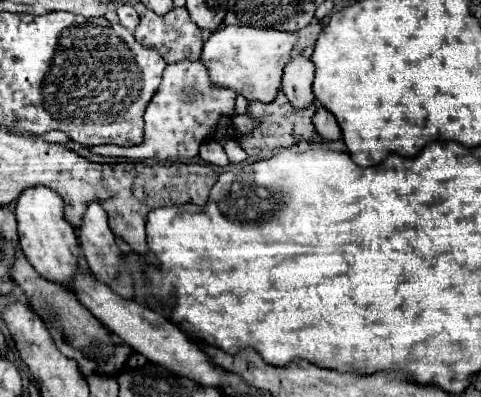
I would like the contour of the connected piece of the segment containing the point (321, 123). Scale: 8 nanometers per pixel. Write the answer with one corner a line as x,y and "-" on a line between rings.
318,106
312,122
314,122
316,132
318,132
324,140
340,140
340,126
338,126
336,118
334,118
326,108

